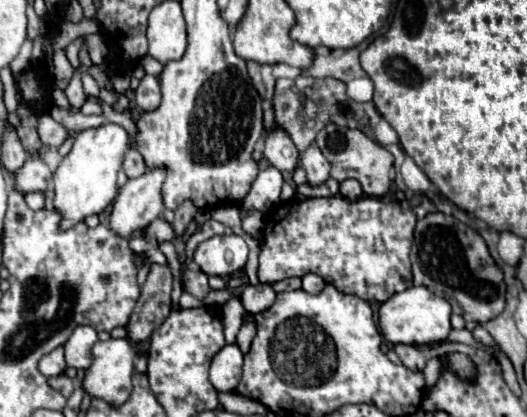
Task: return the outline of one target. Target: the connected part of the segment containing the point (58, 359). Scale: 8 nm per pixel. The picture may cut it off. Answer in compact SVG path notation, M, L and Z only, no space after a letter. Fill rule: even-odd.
M56 348L52 352L48 352L46 356L40 358L38 362L38 368L40 368L40 374L50 378L50 376L58 376L66 370L66 362L64 362L64 348Z

